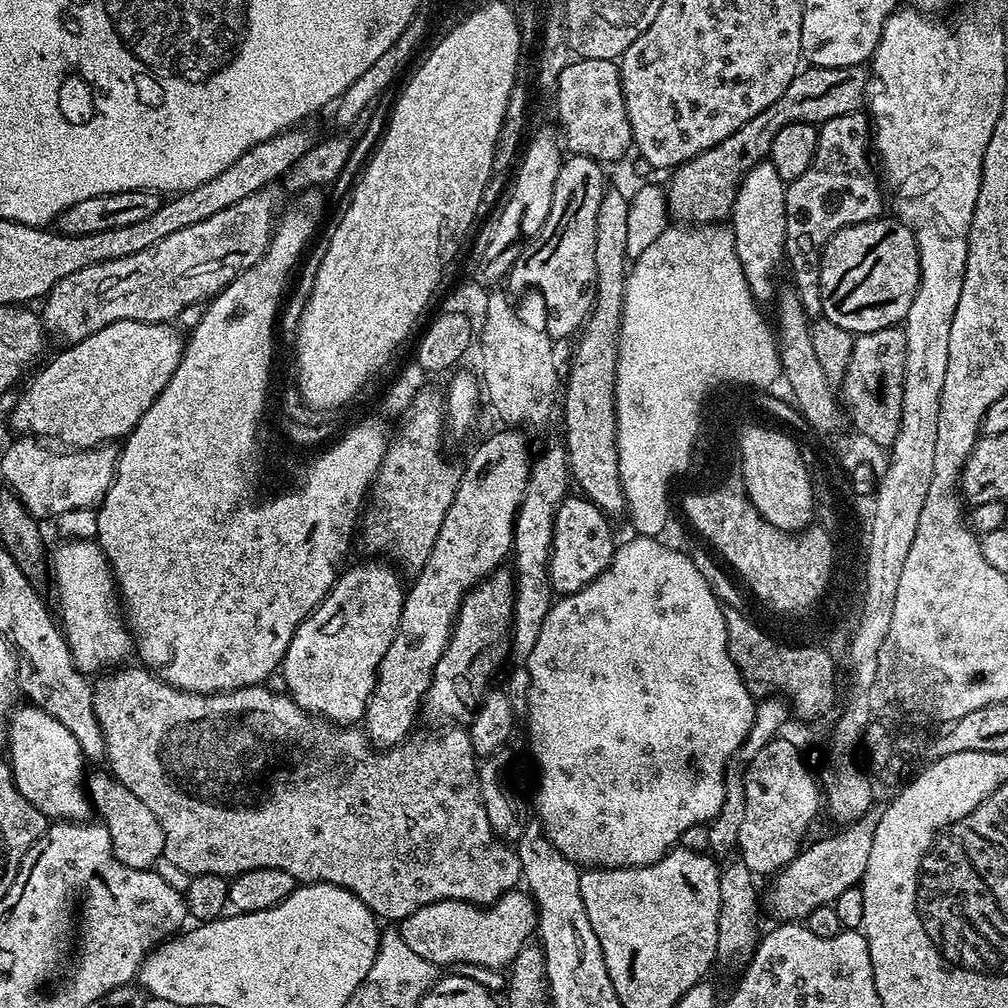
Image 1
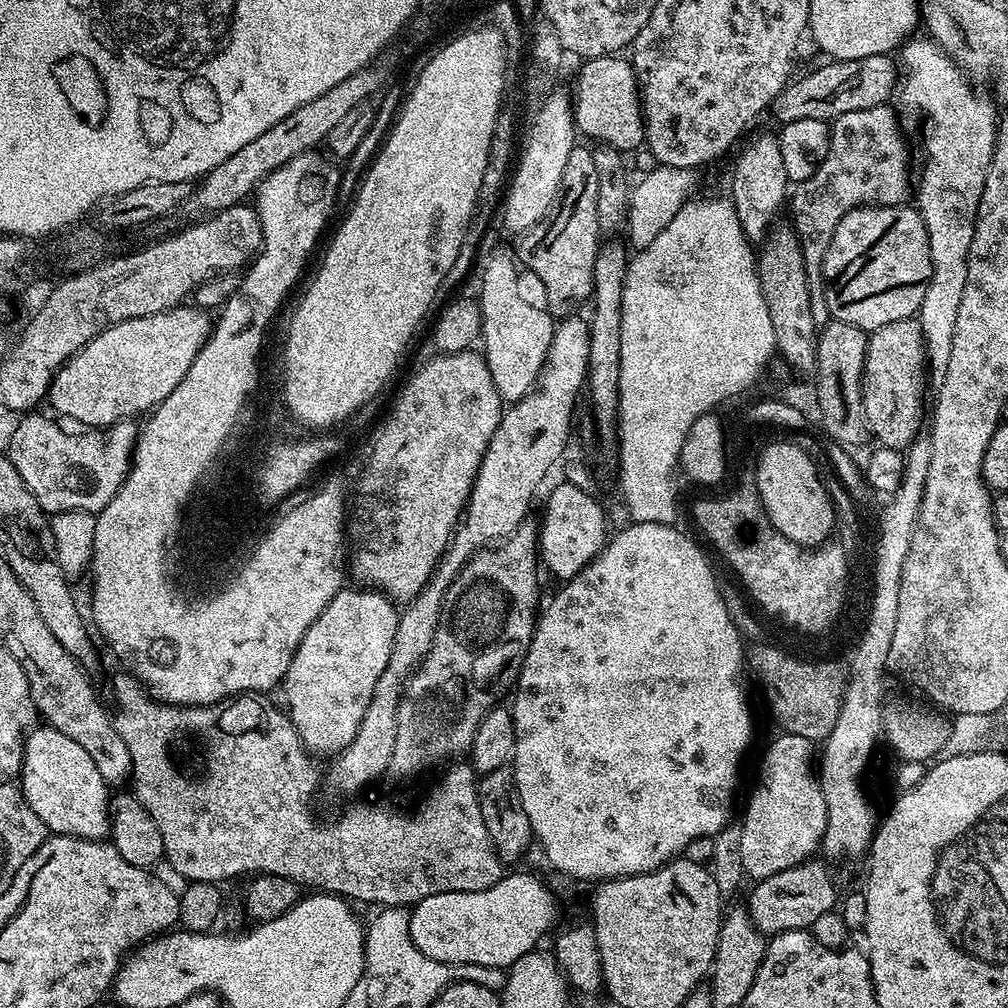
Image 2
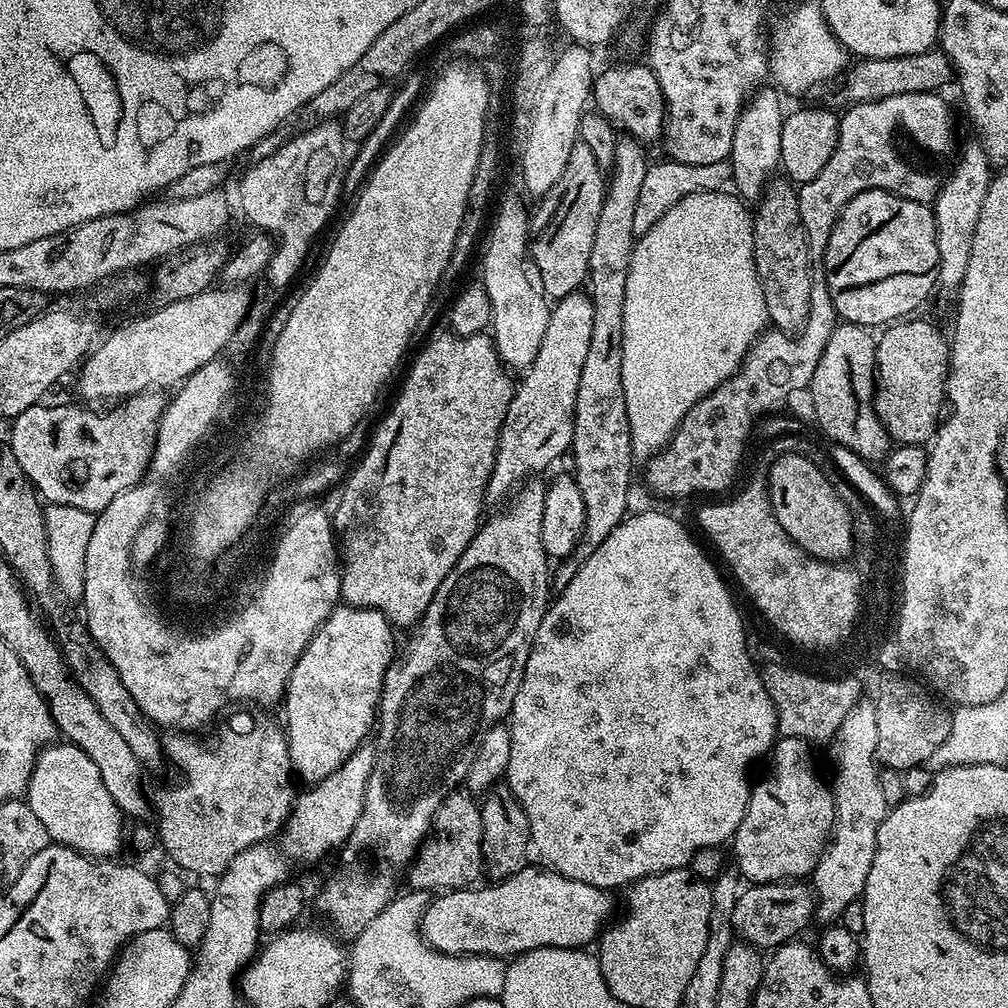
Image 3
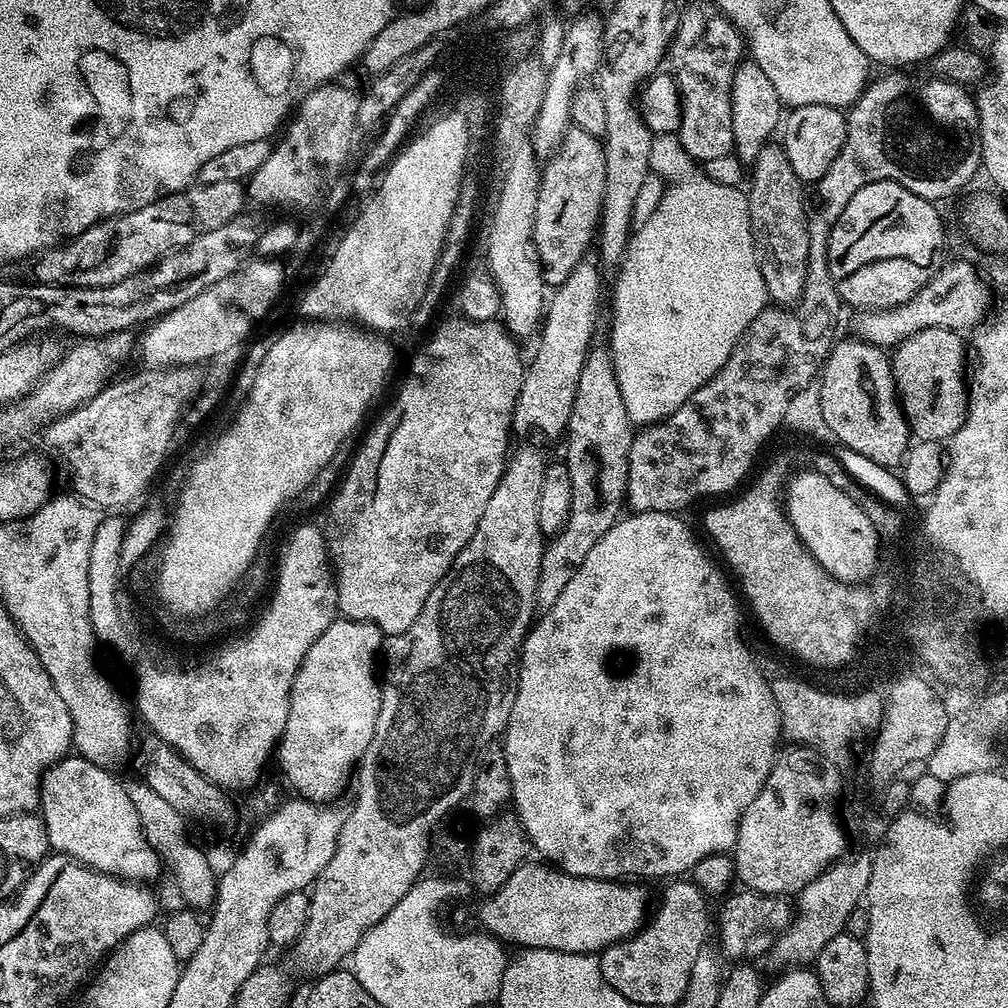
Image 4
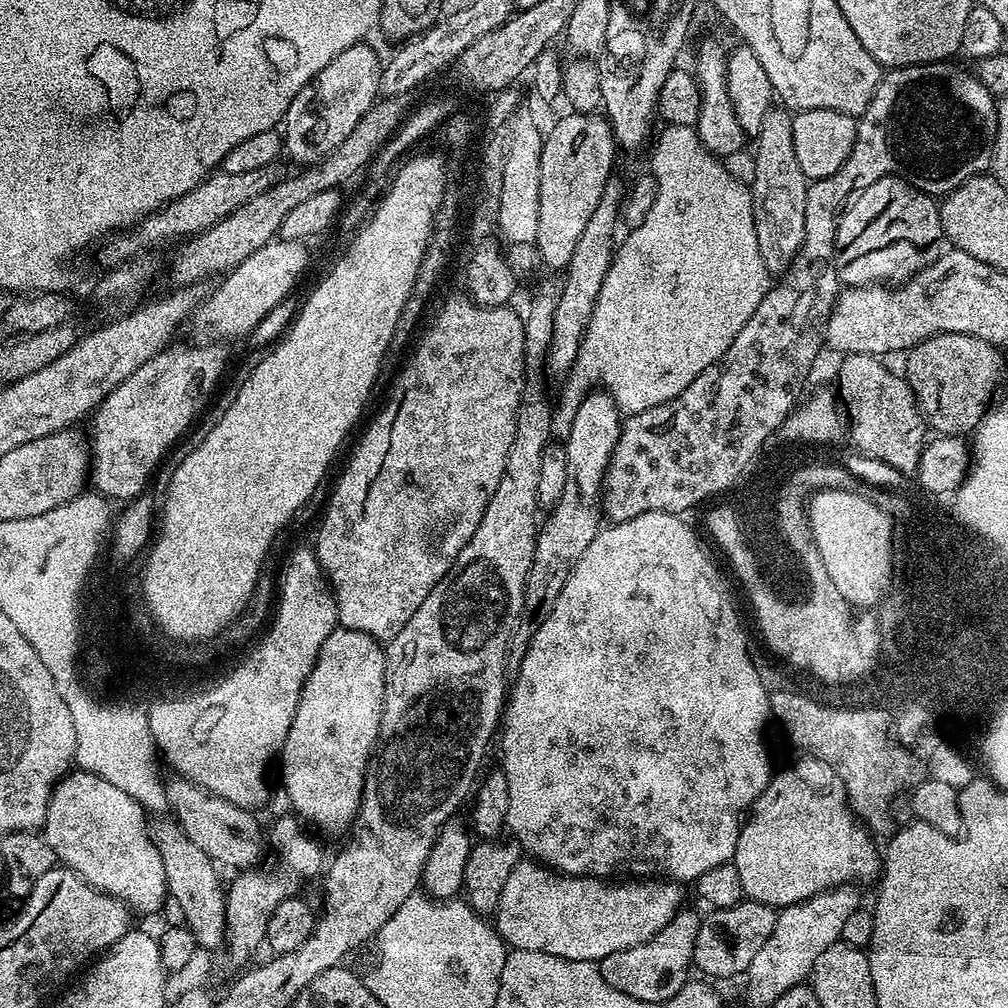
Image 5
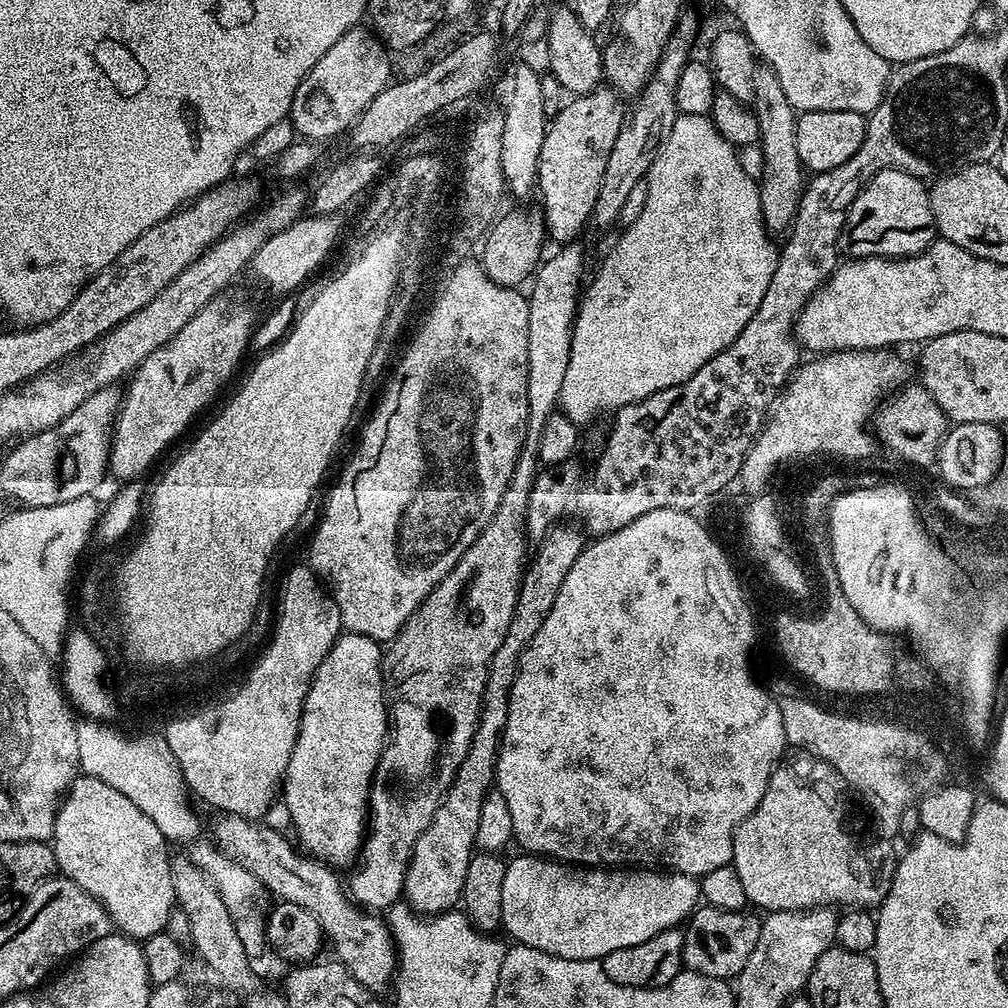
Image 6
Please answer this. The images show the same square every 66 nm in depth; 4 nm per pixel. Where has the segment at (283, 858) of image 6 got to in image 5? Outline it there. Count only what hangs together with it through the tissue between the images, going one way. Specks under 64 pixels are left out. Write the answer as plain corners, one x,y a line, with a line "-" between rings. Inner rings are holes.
175,778
176,780
167,781
167,807
174,813
174,819
177,824
182,826
182,830
190,838
190,842
194,842
194,846
198,846
206,853
211,860
217,865
225,864
228,868
236,868
232,870
252,870
257,867
256,864
260,860
260,855
264,852
264,844
266,848
266,836
260,833
260,824
255,820
253,813
246,808
239,808
230,802
226,802
217,796
209,796
204,788
199,788
197,784
183,778

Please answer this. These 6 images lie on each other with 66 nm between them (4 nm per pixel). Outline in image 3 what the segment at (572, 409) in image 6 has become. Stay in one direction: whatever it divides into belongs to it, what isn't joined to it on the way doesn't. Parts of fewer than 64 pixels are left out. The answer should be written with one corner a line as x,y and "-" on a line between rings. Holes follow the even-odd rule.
721,190
718,192
694,192
682,198
674,206
670,206
670,210
666,210
666,214
662,214
662,218
658,218
658,222
654,222
654,226
646,232
644,236
637,239
632,257
630,258
630,274
626,278
626,302
622,310
622,390
626,394
626,418
630,418
630,434
632,435
632,455
637,461
647,462
660,451
661,448
667,445
668,441
672,439
672,435
676,432
677,426
682,422
682,418
692,409
699,400
705,400
707,396
722,382
726,382
732,375
739,370
741,364
744,362
745,356
749,355
752,343
756,340
756,335
763,330
764,326
769,323
767,314
766,302
763,298
762,286
759,282
759,276
755,272
754,262
754,234
752,233
753,213
748,212
749,205
741,200
739,196
733,194
728,190

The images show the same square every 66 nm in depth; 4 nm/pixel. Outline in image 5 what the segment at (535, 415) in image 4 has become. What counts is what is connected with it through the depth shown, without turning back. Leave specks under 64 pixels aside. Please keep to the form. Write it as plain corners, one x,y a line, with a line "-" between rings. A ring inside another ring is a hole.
616,178
609,179
607,186
602,190
602,198
598,198
594,214
590,214
590,222
586,222
582,230
582,238
578,238
578,246
574,246
574,255
571,256
568,267
563,269
558,310
554,310
552,341
546,361
547,371
551,375
553,372
554,375
560,376
559,378
567,377
578,358
580,343
590,322
598,290
602,288
606,270
614,255
614,245
618,240
616,220
618,224
622,216
622,201
625,195
625,189
623,187
620,189

